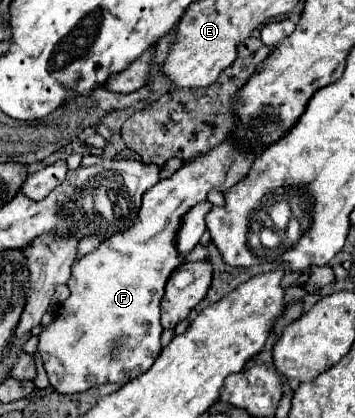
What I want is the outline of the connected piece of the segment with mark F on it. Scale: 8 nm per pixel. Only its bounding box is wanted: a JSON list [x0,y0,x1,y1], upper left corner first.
[38,136,242,394]

